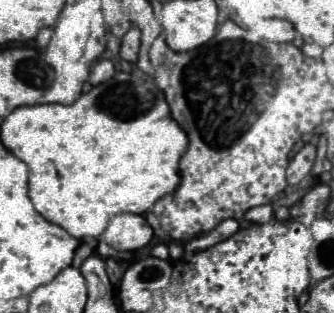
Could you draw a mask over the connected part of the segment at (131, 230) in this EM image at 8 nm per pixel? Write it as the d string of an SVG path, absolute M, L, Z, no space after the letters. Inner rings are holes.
M117 214L109 220L103 236L117 252L137 252L153 238L153 228L139 214Z

